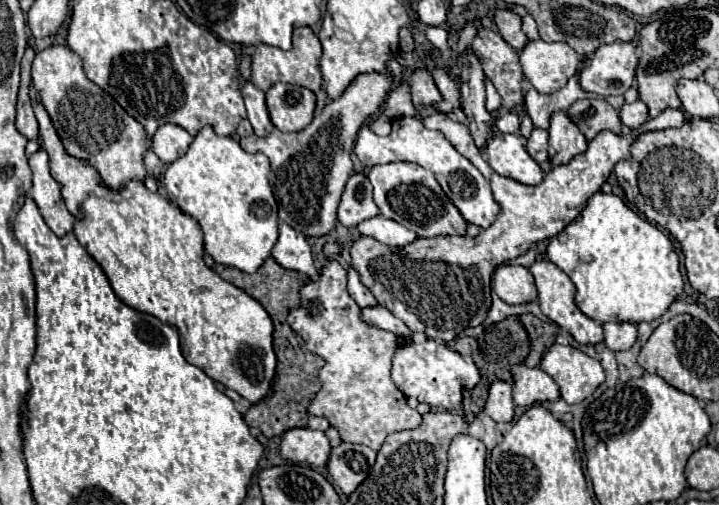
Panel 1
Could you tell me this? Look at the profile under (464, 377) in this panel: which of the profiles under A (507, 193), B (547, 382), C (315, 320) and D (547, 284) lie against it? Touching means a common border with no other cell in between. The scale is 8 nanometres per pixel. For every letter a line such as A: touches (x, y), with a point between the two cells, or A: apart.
A: touches (436, 338)
B: apart
C: touches (391, 377)
D: apart

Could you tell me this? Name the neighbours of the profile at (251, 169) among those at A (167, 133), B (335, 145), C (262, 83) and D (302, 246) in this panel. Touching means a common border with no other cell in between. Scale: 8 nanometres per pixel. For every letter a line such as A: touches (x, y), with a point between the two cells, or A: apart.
A: touches (182, 154)
B: touches (268, 174)
C: apart
D: touches (277, 238)

